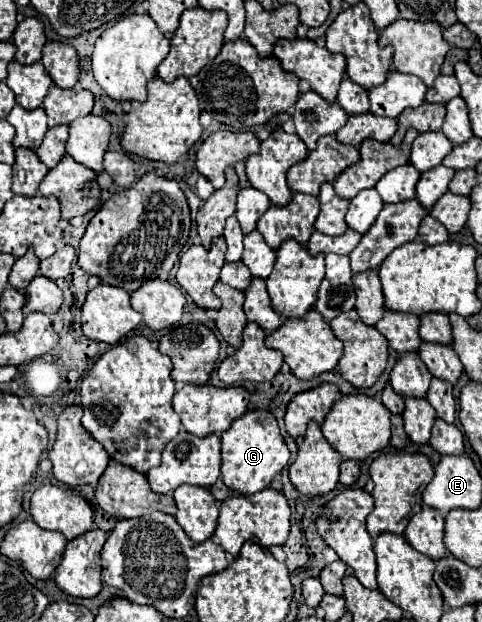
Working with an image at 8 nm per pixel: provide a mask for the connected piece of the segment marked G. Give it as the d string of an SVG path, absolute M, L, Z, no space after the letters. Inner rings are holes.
M254 410L234 420L232 428L222 436L222 478L224 484L242 494L250 496L270 486L272 478L288 464L290 450L280 434L276 418L266 410Z

